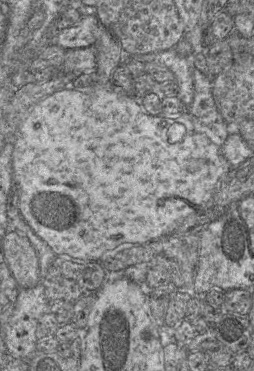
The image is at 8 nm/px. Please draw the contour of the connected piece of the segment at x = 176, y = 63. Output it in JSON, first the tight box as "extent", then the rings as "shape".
{"extent":[126,49,194,108],"shape":[[[174,49],[126,57],[143,63],[155,62],[168,68],[179,87],[178,98],[187,108],[191,105],[194,98],[193,59],[179,55]]]}

